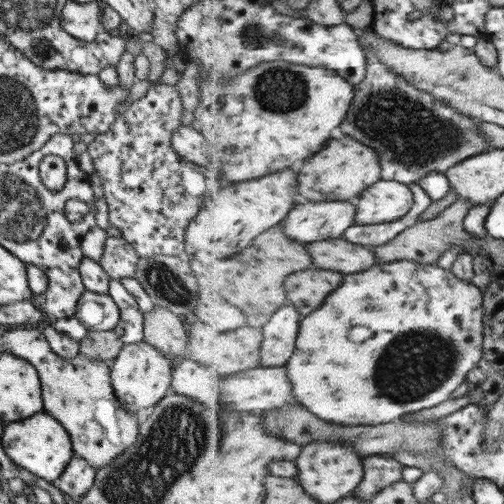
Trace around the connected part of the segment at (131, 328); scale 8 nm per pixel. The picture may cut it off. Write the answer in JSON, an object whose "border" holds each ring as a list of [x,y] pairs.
{"border":[[[109,279],[107,295],[119,310],[119,320],[113,332],[123,345],[135,344],[142,340],[142,312],[138,310],[135,300],[125,291],[117,279]]]}

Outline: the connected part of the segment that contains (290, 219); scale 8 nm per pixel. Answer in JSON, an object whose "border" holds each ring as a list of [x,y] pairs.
{"border":[[[349,202],[297,204],[285,220],[285,234],[299,242],[339,238],[353,226],[355,206]]]}

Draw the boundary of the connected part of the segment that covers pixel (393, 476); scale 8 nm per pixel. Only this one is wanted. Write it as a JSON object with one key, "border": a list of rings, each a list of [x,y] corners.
{"border":[[[371,455],[364,458],[364,479],[357,490],[353,492],[354,496],[369,502],[383,488],[403,481],[403,468],[405,466],[392,455]]]}

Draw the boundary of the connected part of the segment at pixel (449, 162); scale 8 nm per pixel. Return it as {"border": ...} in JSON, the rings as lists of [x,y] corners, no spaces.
{"border":[[[371,43],[365,51],[369,62],[368,74],[363,82],[355,85],[353,108],[349,110],[349,116],[345,118],[345,124],[341,128],[347,136],[353,136],[355,140],[359,138],[363,144],[371,146],[381,156],[383,180],[396,180],[412,185],[425,178],[427,174],[446,173],[449,168],[459,164],[461,160],[467,160],[471,156],[477,156],[477,154],[493,149],[491,148],[491,137],[481,131],[479,123],[473,117],[459,113],[445,101],[415,87],[405,75],[389,69],[389,65],[383,63],[381,57],[373,51]]]}

